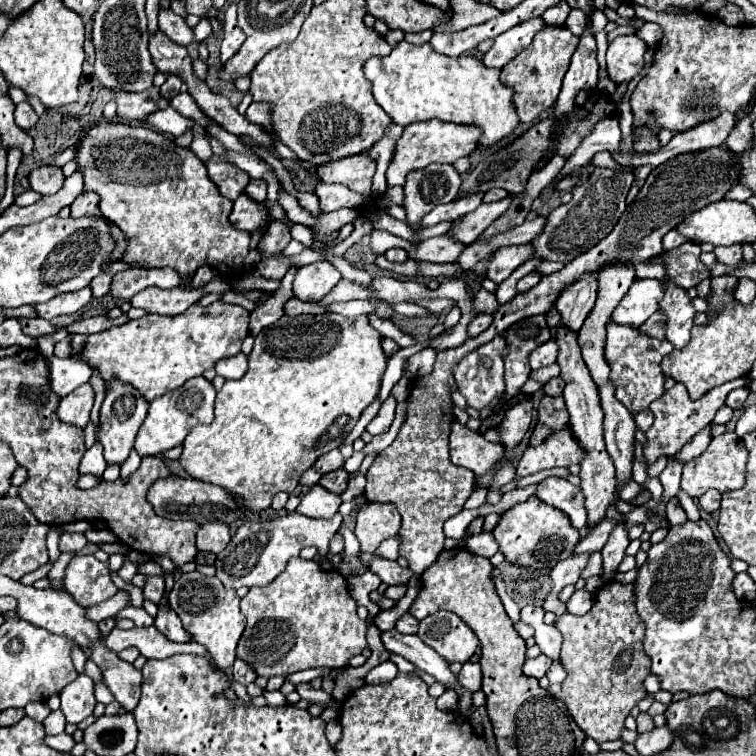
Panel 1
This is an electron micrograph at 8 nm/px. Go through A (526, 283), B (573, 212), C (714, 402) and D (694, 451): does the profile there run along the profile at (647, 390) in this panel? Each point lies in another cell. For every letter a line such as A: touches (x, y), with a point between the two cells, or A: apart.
A: apart
B: apart
C: touches (656, 399)
D: apart

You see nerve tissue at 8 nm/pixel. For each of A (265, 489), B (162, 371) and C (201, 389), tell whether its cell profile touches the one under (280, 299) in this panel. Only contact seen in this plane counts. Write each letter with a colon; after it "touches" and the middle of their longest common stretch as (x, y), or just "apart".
A: touches (270, 324)
B: touches (249, 322)
C: apart

